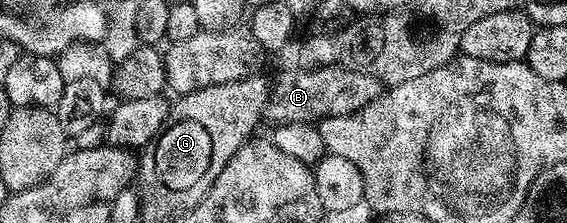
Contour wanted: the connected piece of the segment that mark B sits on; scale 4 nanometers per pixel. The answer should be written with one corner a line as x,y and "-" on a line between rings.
292,66
289,72
280,72
276,76
276,81
271,82
267,89
267,96
264,102
262,116
265,121
269,120
269,125
289,124
290,122
306,122
316,124
326,118
342,118
342,114
354,114
362,110
370,102
379,98
382,91
380,80
353,68
302,68

